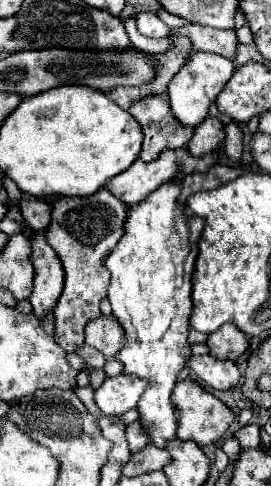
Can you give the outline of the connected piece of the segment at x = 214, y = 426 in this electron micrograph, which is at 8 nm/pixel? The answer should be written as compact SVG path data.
M192 379L176 383L176 387L172 391L172 403L174 403L176 421L178 421L176 437L180 441L188 441L190 439L198 447L206 447L206 445L212 445L212 443L220 441L224 437L224 433L228 431L230 423L234 421L234 413L220 399L216 399L212 393L208 393L204 387L200 387Z

